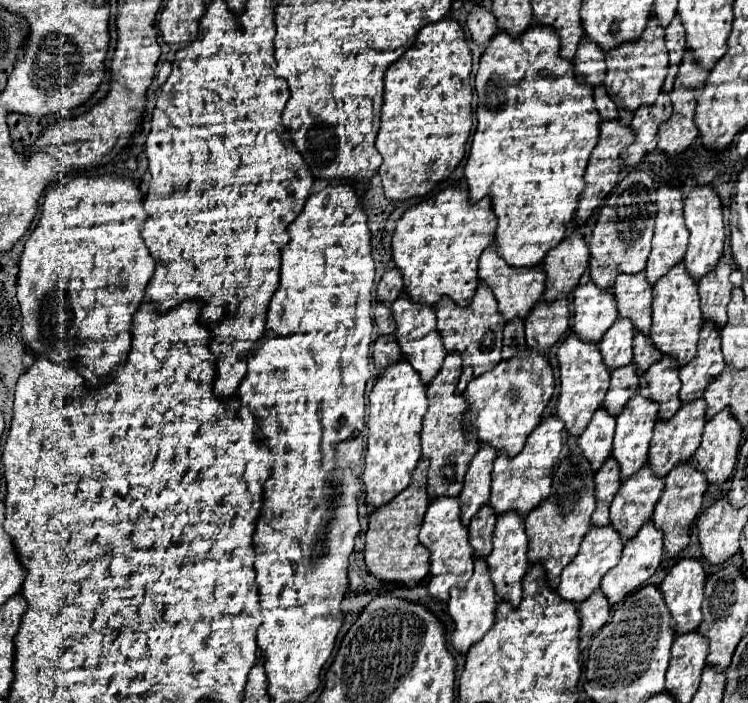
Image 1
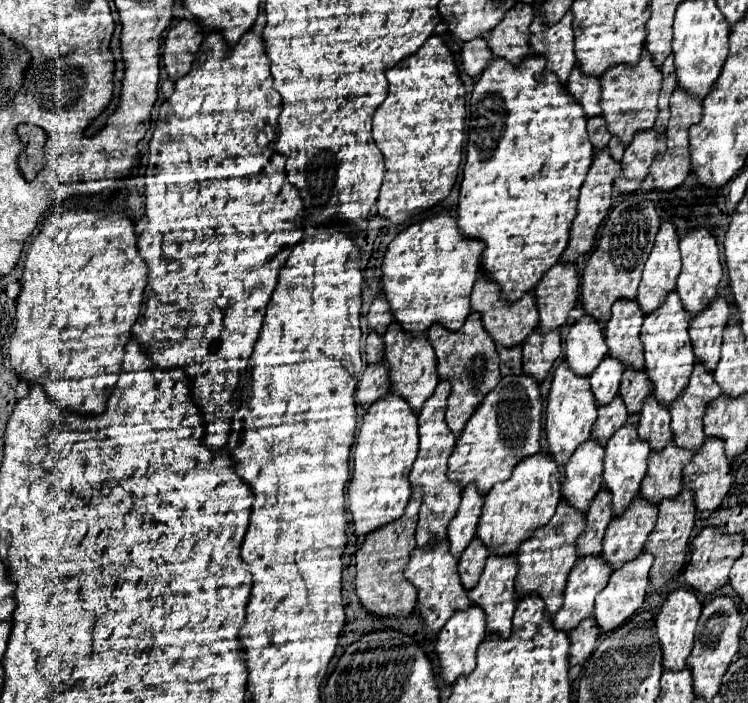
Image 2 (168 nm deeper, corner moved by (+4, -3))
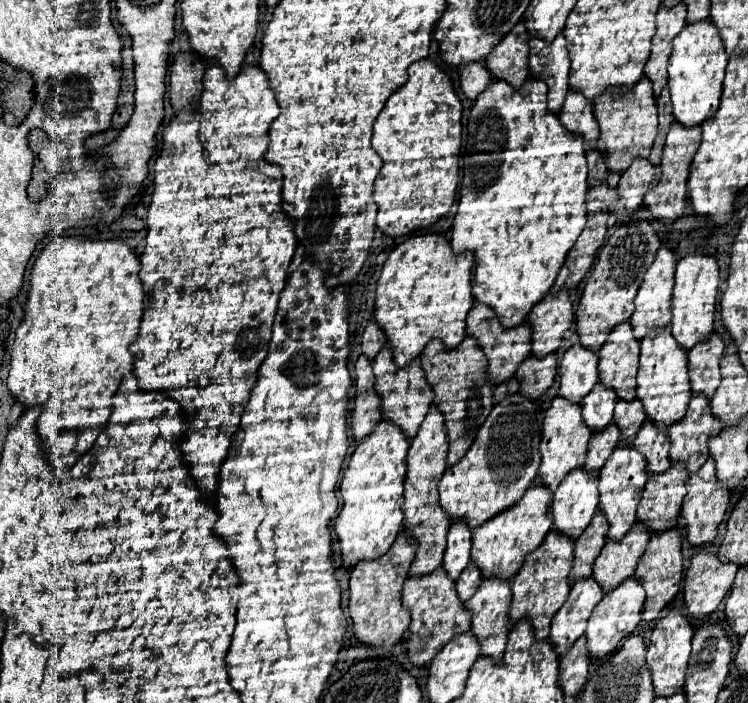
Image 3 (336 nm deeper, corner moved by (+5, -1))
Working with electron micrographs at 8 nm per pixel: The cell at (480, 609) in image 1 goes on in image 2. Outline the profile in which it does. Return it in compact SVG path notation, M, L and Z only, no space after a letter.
M478 606L468 608L466 612L456 612L442 632L436 638L436 654L440 662L440 676L446 684L454 684L460 676L468 676L476 666L476 650L480 642L486 638L486 618Z

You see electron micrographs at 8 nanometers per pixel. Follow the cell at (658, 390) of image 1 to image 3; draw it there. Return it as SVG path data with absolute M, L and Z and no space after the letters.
M645 420L645 426L641 426L633 440L633 448L645 456L649 472L659 474L671 466L669 436L663 428L653 424L653 420Z

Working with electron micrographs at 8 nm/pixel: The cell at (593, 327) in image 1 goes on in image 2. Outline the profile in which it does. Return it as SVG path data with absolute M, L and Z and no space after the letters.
M582 316L566 336L566 364L576 376L590 376L608 354L602 328Z

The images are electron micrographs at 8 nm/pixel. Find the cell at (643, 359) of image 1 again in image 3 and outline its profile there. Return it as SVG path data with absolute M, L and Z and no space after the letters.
M633 398L633 402L617 400L613 422L621 430L621 444L627 444L627 442L631 442L635 438L641 424L645 422L645 418L647 418L645 410L643 410L643 406L641 406L641 402L637 398Z

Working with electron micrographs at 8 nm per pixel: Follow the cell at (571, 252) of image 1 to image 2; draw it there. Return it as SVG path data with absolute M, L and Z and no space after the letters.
M556 264L536 286L534 296L540 312L540 332L558 330L566 324L568 312L578 300L576 268L572 264Z

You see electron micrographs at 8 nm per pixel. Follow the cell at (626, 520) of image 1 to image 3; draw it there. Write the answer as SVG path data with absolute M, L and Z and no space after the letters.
M635 522L621 540L607 538L599 558L593 564L593 576L603 592L613 590L625 578L635 574L637 562L649 544L649 530L643 522Z

